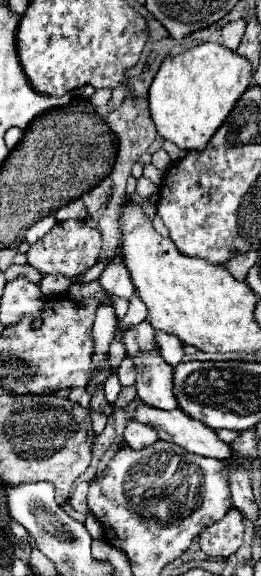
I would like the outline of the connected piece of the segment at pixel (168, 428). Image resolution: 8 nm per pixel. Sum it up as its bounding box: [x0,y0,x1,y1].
[134,403,232,459]

